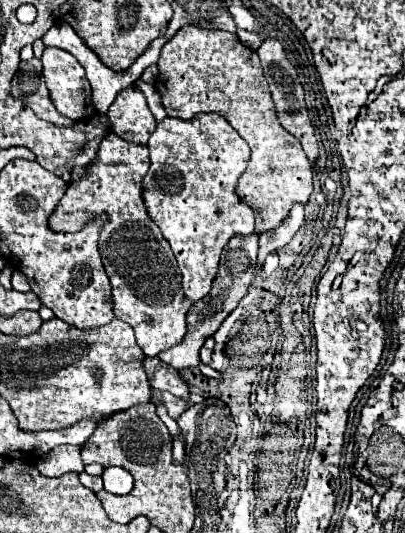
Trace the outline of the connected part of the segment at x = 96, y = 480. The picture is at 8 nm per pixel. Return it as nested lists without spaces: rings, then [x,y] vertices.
[[[81,472],[81,474],[79,474],[79,480],[81,480],[81,484],[87,486],[89,490],[96,490],[96,492],[98,492],[103,489],[101,476],[89,476],[87,472]]]

